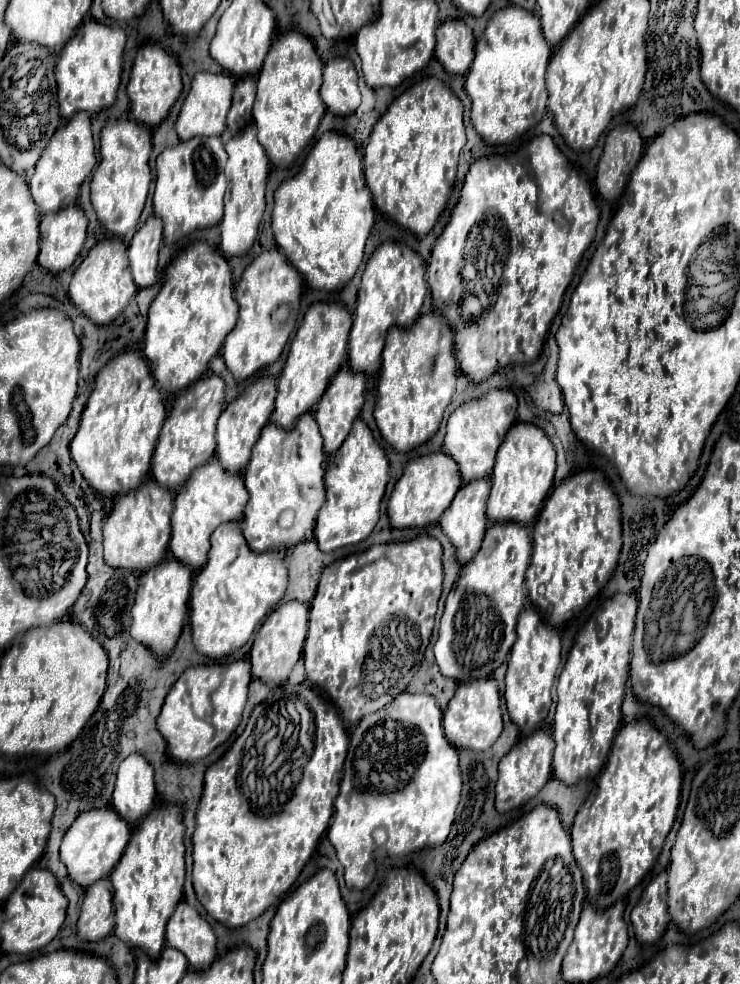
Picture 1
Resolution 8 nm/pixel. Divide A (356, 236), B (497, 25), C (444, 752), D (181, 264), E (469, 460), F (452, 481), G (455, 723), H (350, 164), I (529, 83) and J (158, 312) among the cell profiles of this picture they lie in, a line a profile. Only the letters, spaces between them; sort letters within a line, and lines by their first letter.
A H
B I
C
D J
E
F
G

